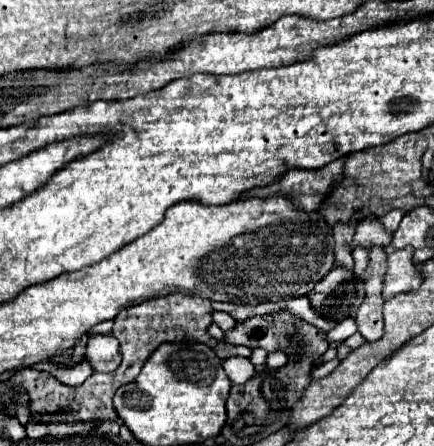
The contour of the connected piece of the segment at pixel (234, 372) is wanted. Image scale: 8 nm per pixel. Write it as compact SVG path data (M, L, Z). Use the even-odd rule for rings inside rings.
M230 357L224 361L224 371L230 377L232 383L246 383L254 377L256 369L252 365L250 359L242 359L242 357Z

